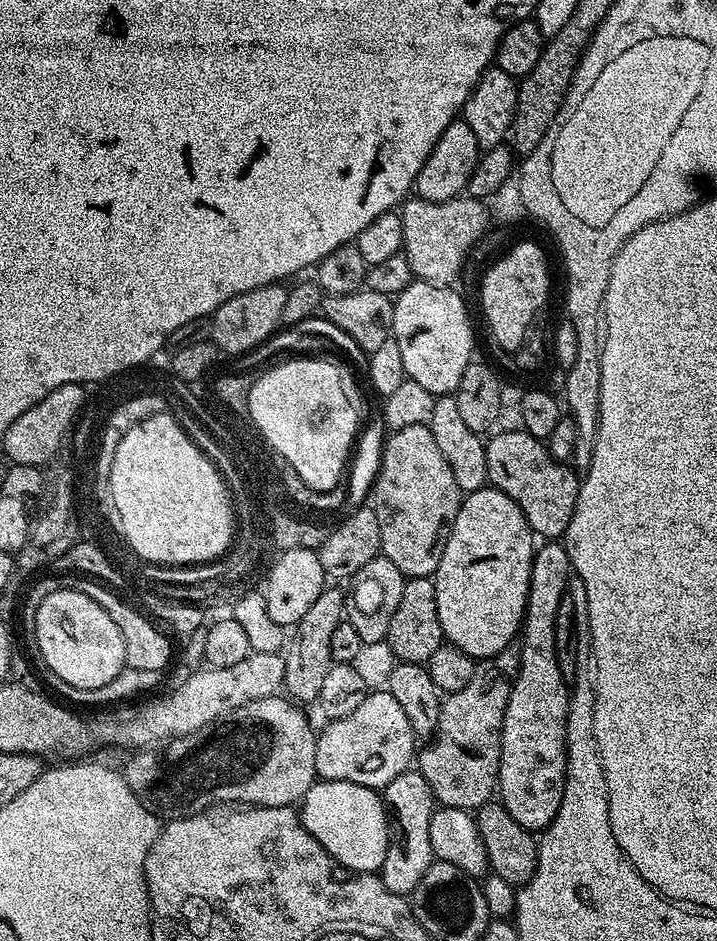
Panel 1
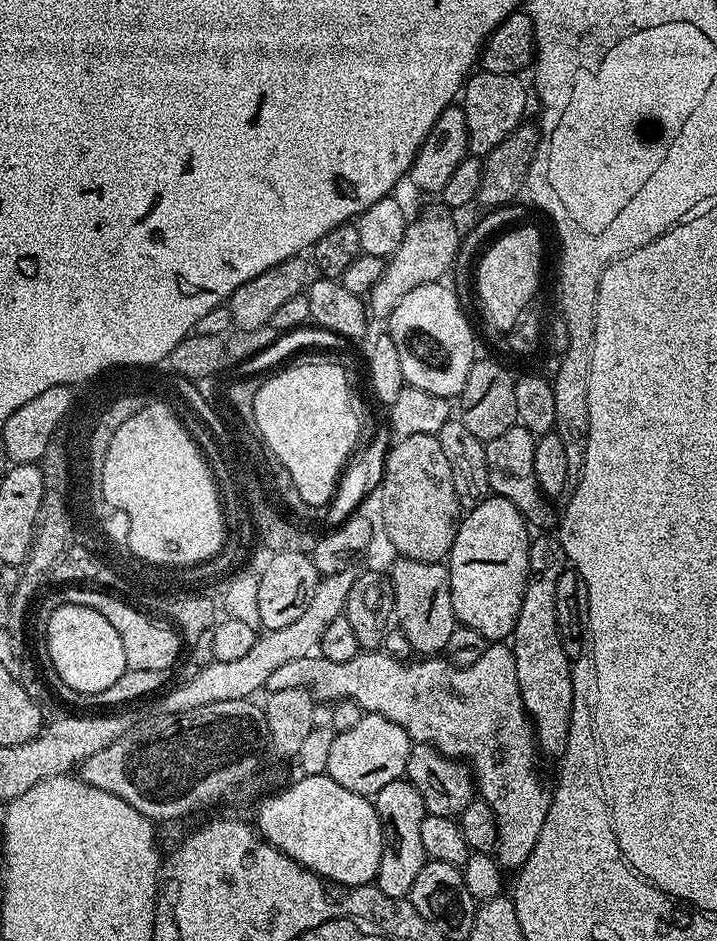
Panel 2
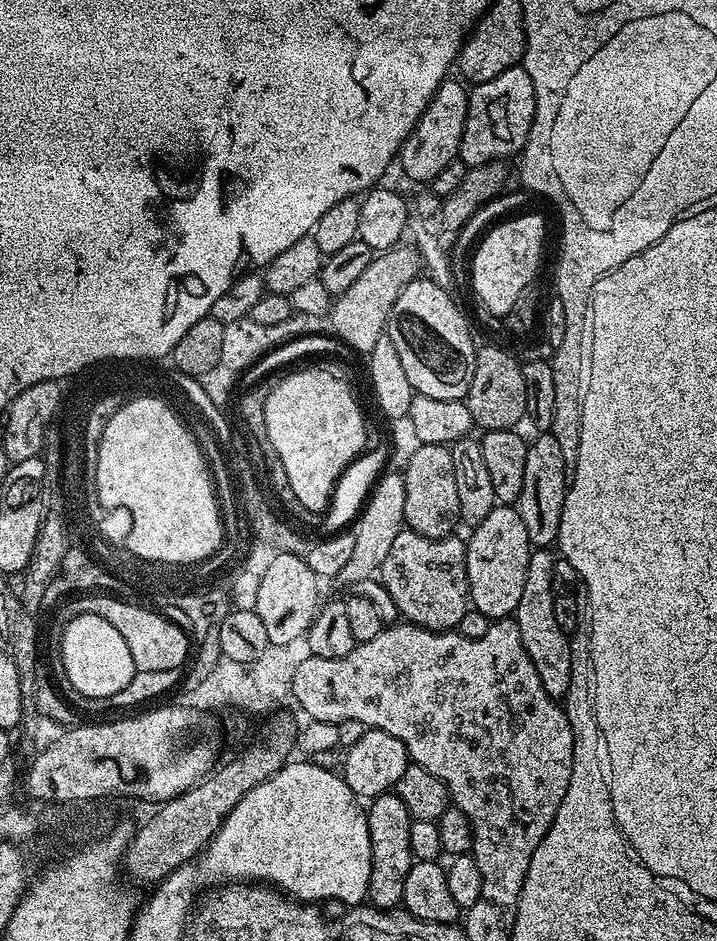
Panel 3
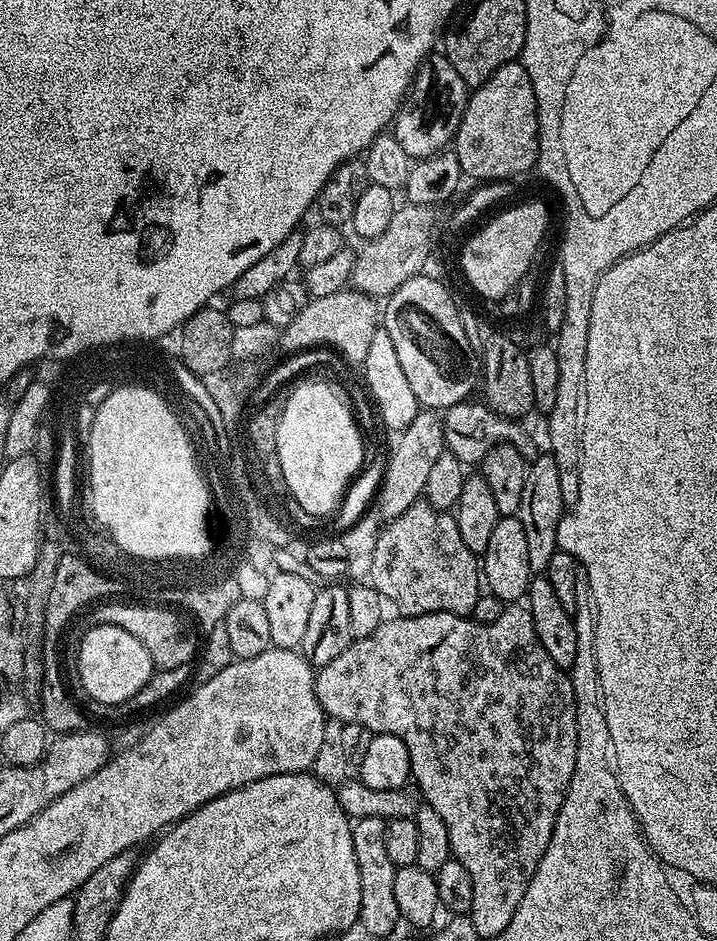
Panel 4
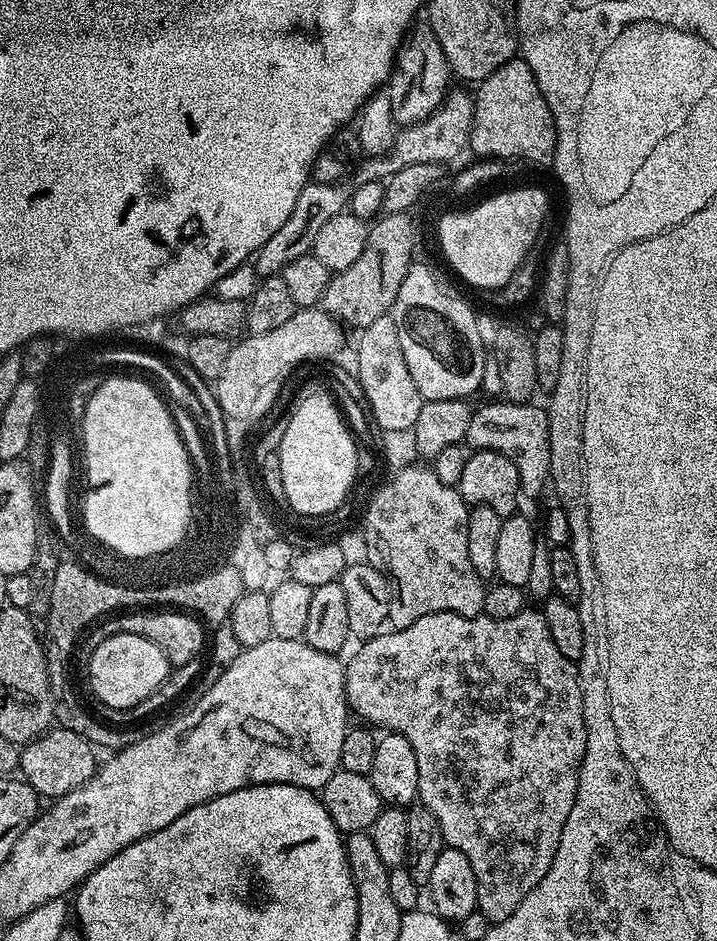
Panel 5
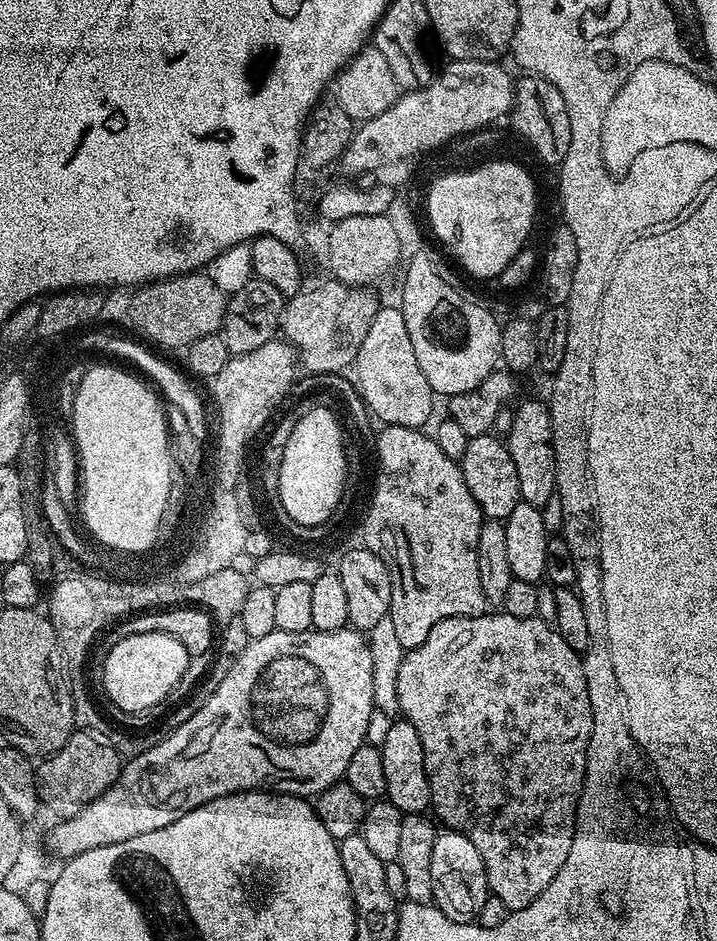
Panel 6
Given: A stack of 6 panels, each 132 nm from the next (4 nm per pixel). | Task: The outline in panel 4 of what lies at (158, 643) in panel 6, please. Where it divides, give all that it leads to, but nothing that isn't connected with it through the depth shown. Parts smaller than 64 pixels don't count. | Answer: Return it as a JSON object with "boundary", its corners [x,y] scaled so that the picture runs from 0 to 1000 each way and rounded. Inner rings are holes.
{"boundary":[[[131,663],[124,672],[112,680],[112,690],[106,693],[106,714],[112,717],[112,727],[120,739],[134,748],[173,748],[212,718],[215,707],[209,695],[204,695],[204,687],[176,674],[165,665]]]}

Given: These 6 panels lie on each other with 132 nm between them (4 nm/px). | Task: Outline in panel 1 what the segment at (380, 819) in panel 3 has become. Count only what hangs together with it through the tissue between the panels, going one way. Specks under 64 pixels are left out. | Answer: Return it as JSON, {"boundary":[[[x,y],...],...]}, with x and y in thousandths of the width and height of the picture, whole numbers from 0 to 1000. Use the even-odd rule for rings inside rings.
{"boundary":[[[570,818],[555,823],[533,840],[536,858],[541,864],[541,902],[529,925],[529,932],[538,946],[551,952],[573,953],[576,946],[589,937],[589,929],[600,925],[605,916],[600,899],[600,869],[605,862],[605,847],[594,827],[584,818]]]}

